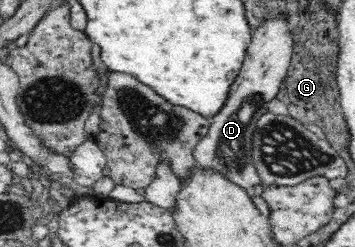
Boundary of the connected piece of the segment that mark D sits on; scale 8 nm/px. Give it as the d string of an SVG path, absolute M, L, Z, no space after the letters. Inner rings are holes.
M284 16L265 20L256 28L222 110L209 119L210 126L206 136L200 138L200 142L194 147L193 155L199 167L218 171L250 193L250 188L261 184L252 164L252 135L256 130L256 121L268 111L267 102L277 96L282 81L286 78L293 46L293 36Z

